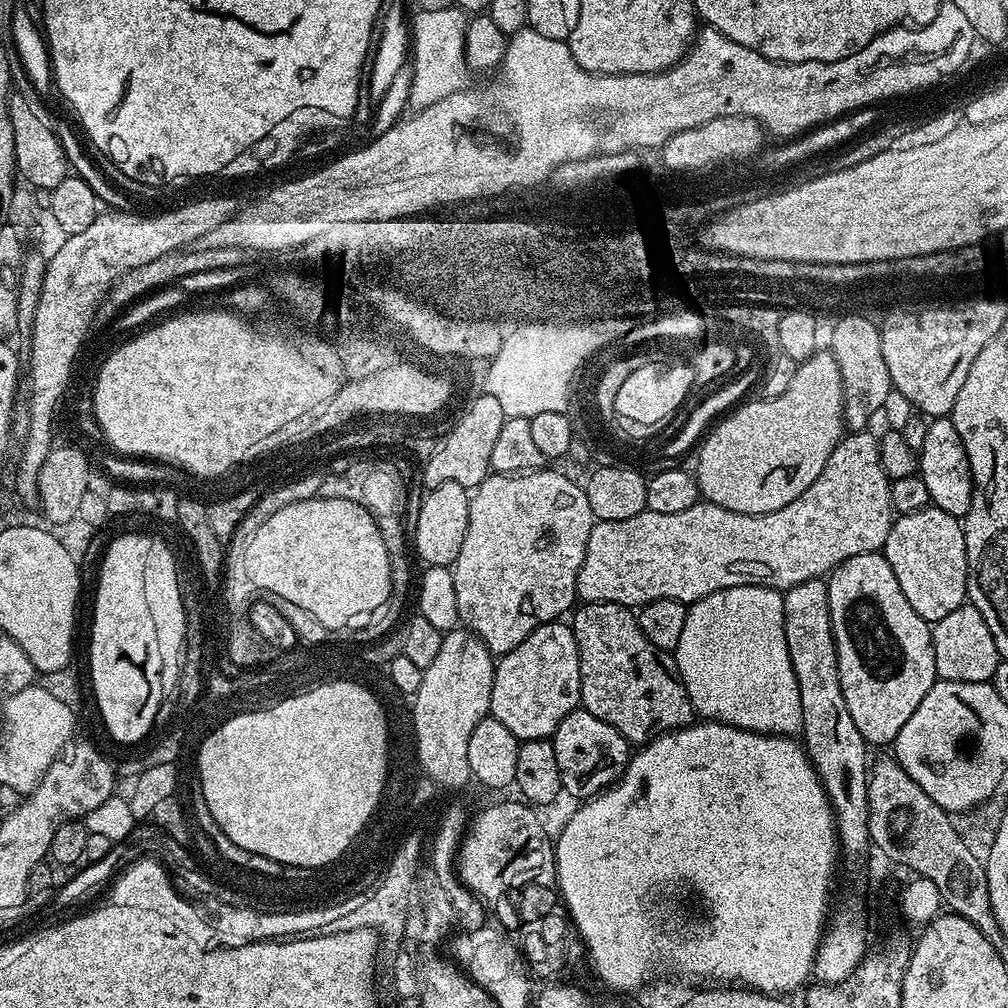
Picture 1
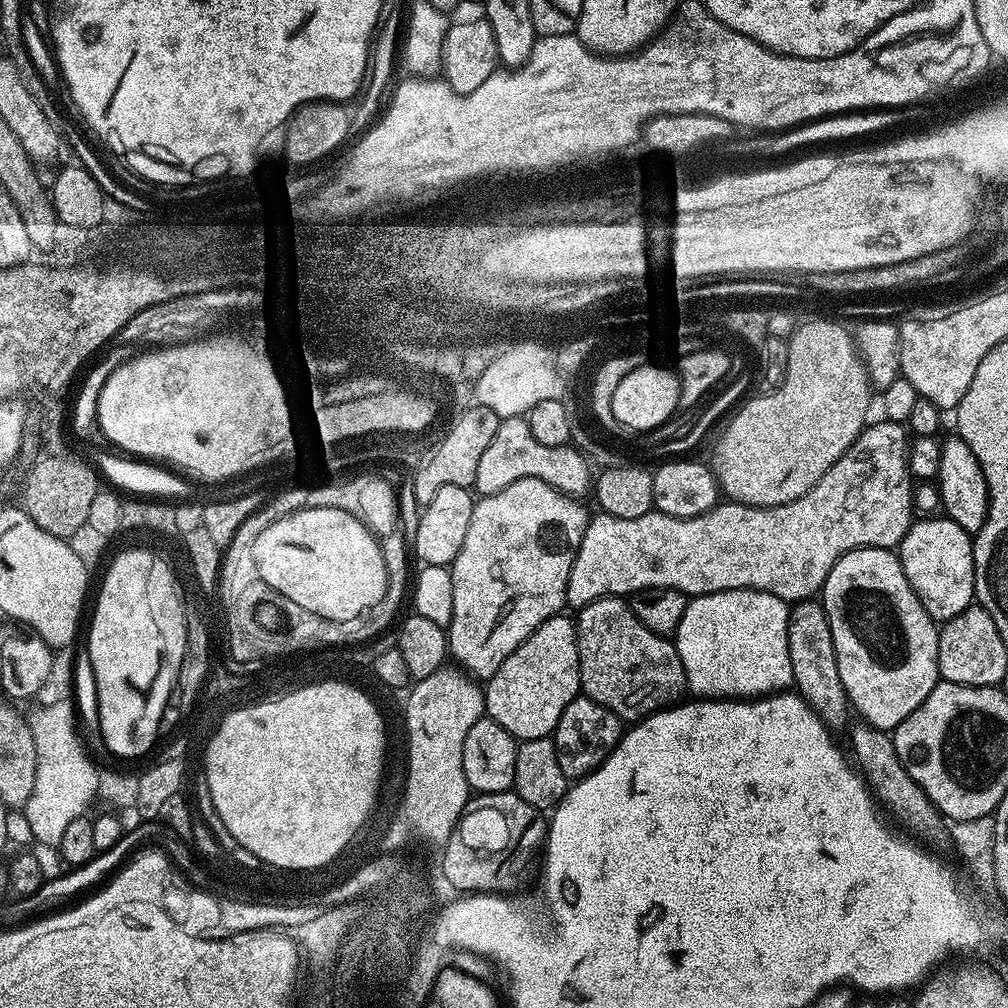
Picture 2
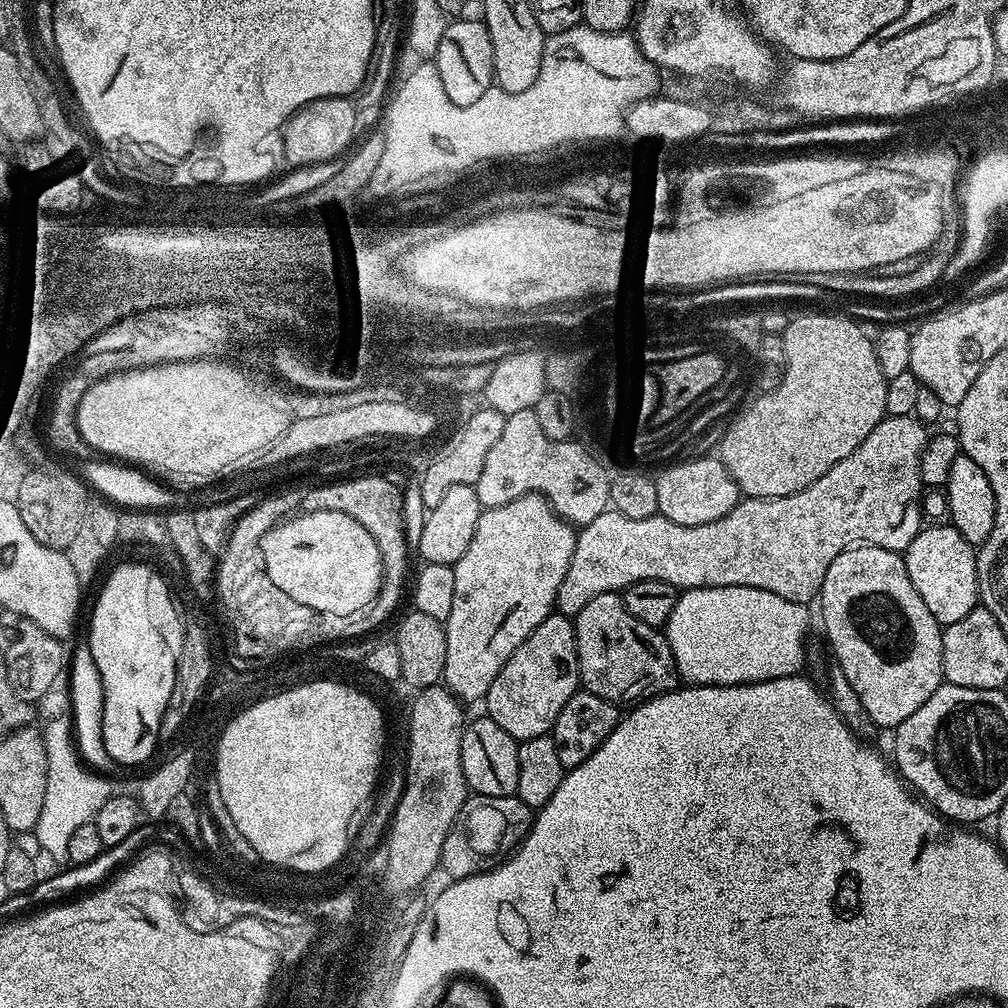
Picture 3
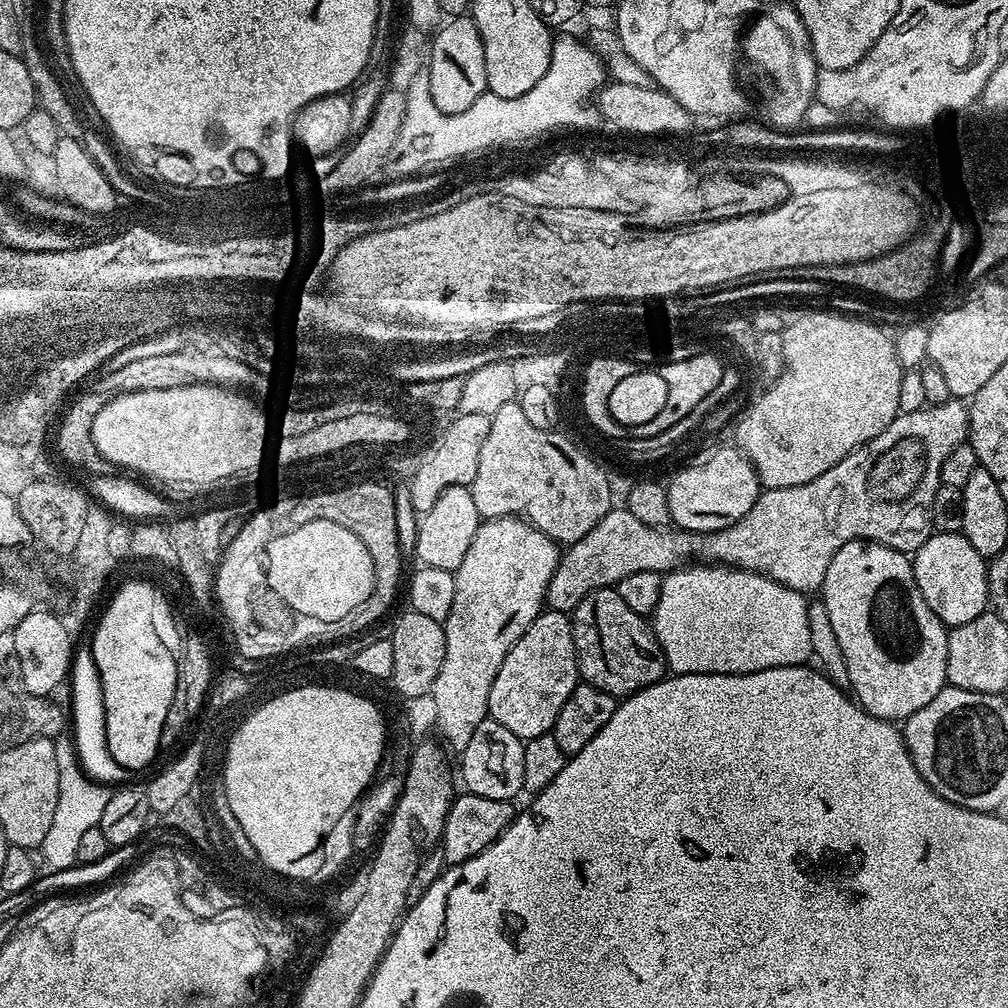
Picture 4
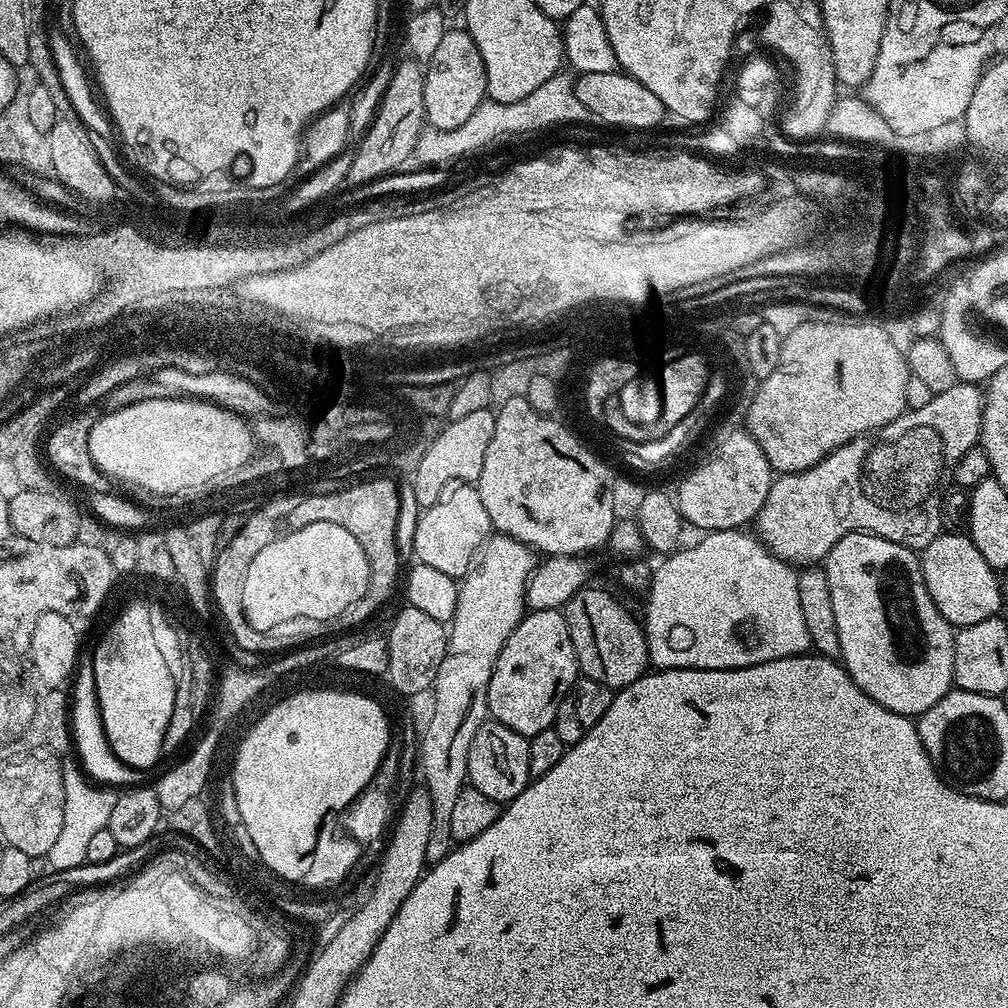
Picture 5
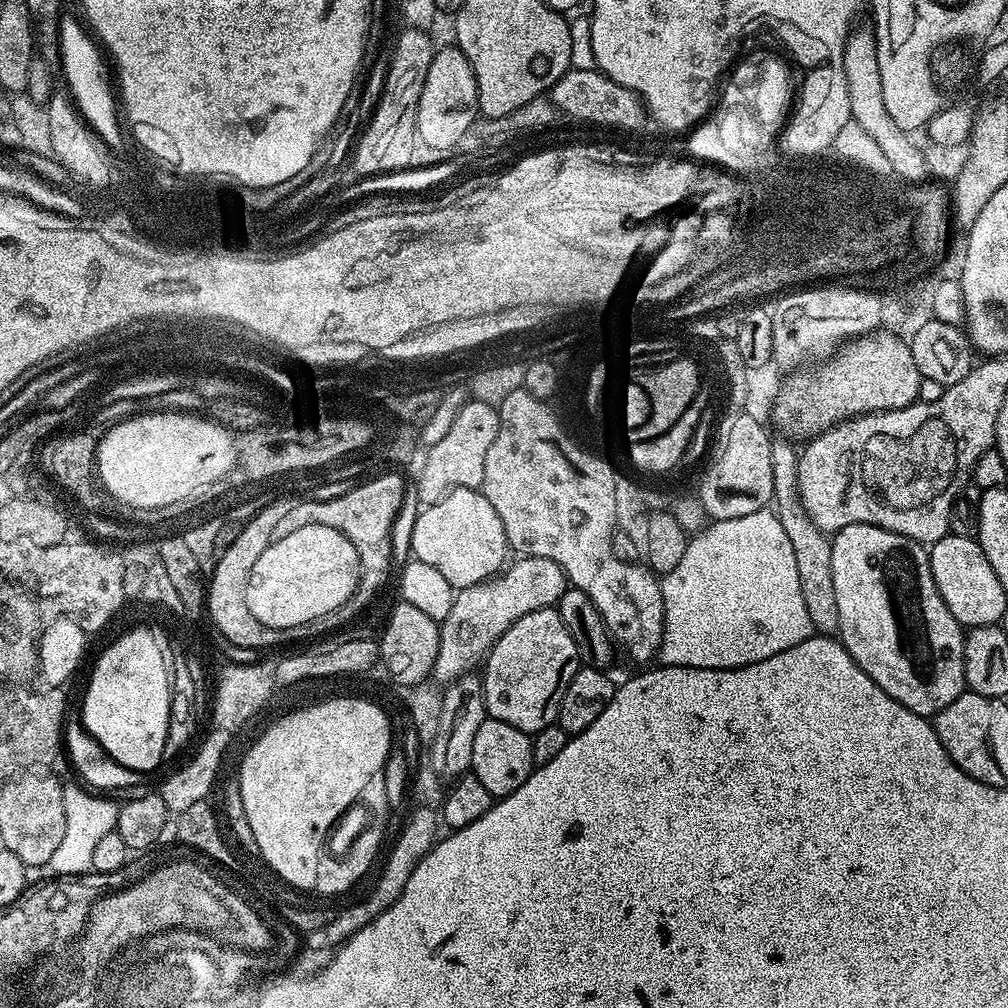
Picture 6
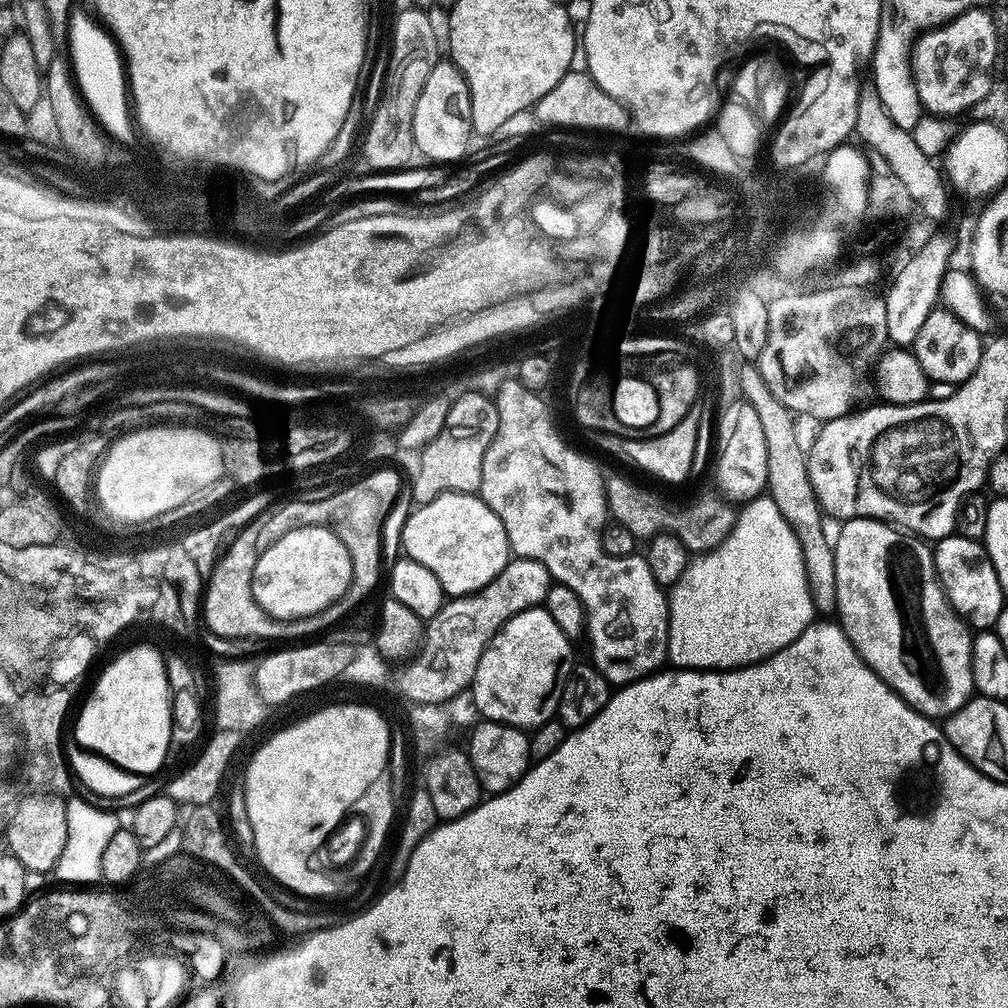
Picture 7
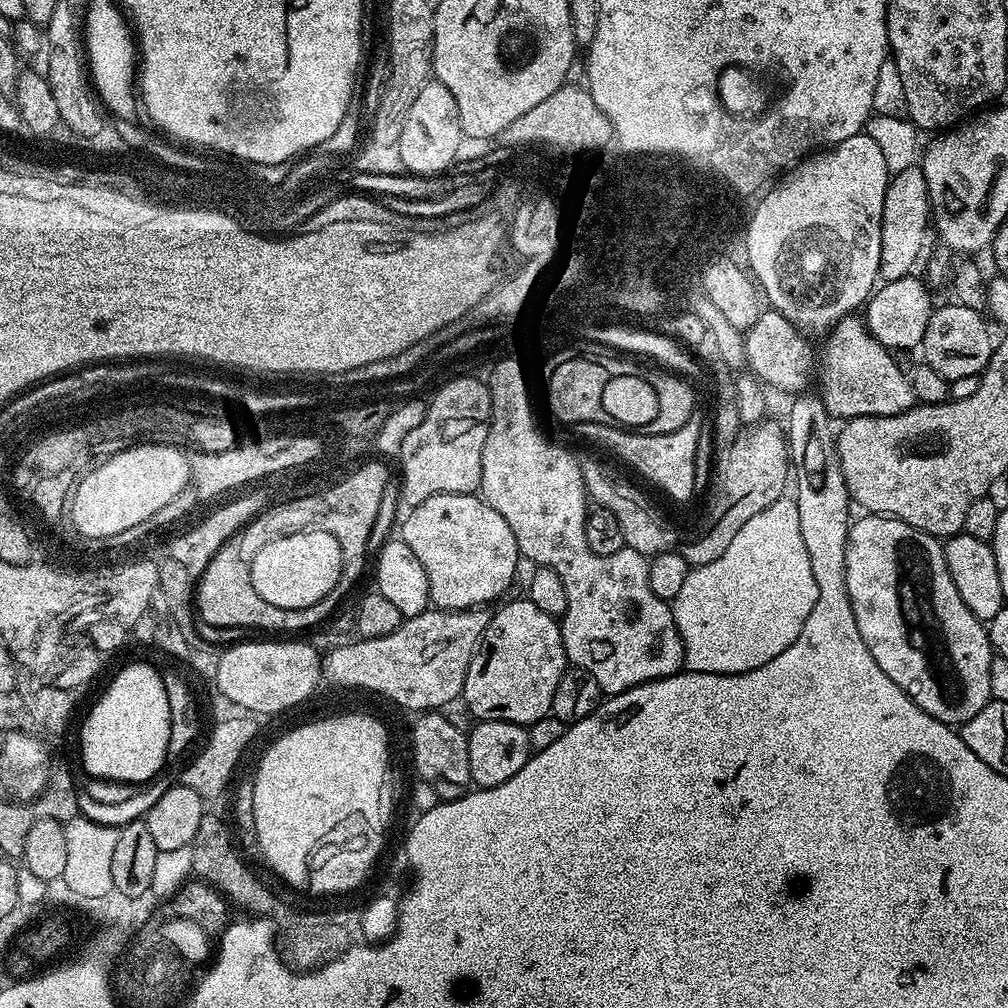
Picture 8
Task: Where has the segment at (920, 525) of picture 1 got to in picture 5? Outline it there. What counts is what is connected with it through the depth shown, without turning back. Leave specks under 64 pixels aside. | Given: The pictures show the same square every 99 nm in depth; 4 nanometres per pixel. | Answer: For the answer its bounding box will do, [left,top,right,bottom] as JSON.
[920,536,1001,629]

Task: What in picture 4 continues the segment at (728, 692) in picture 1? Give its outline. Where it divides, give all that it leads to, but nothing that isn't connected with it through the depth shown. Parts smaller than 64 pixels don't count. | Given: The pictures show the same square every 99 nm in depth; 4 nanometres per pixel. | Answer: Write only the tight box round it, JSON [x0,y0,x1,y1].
[650,566,812,676]

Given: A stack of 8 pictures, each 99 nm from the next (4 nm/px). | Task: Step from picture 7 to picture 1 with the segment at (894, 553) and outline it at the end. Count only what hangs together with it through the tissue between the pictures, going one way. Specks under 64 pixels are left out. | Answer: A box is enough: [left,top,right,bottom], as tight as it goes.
[826,551,938,745]

